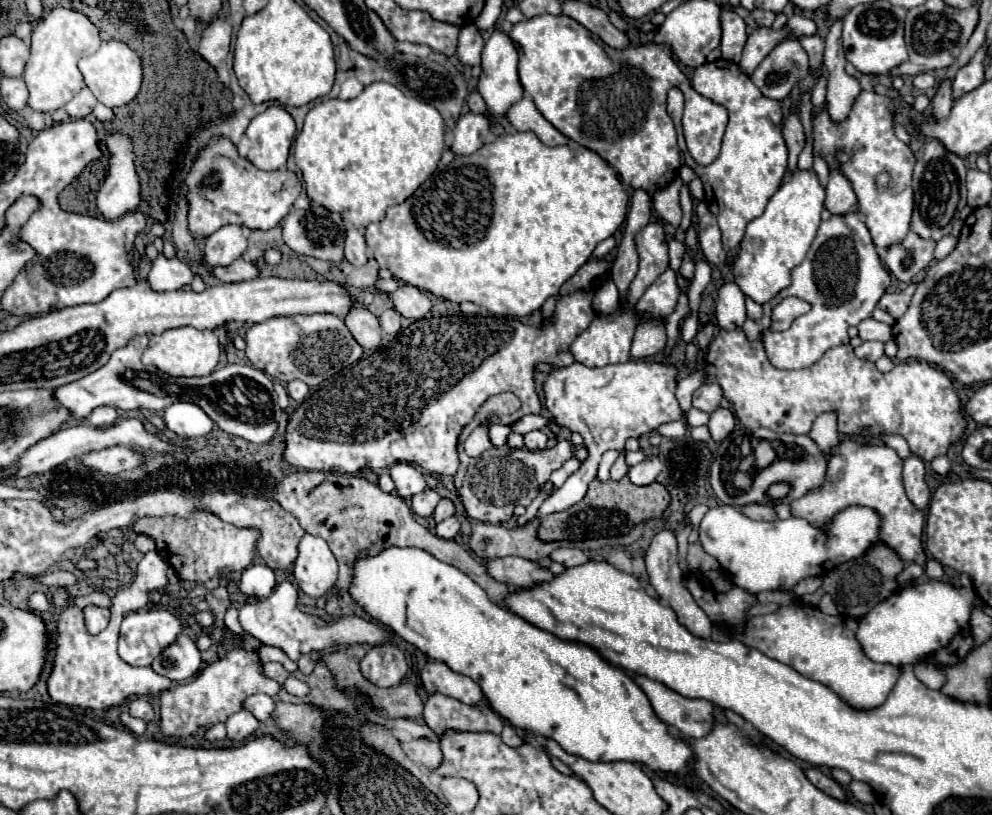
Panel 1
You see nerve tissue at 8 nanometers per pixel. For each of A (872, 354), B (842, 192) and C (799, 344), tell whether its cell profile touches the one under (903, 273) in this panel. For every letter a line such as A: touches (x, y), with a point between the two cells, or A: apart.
A: apart
B: apart
C: touches (886, 268)

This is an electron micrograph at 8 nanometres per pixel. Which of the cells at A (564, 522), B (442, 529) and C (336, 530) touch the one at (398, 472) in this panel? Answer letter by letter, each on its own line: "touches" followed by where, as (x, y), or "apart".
A: apart
B: apart
C: touches (401, 497)

